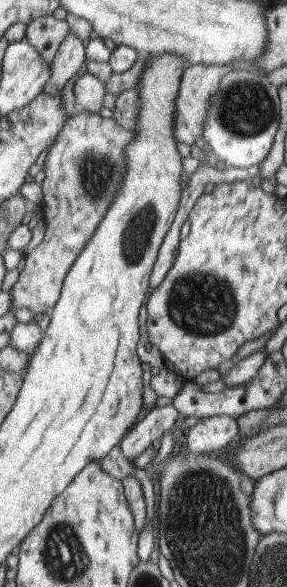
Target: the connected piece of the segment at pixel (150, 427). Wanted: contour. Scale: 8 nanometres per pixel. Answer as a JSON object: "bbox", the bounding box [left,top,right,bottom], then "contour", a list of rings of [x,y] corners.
{"bbox":[120,405,179,461],"contour":[[[174,405],[154,407],[148,415],[136,423],[123,442],[120,442],[120,450],[124,458],[134,461],[139,455],[152,445],[152,442],[173,428],[179,413]]]}

